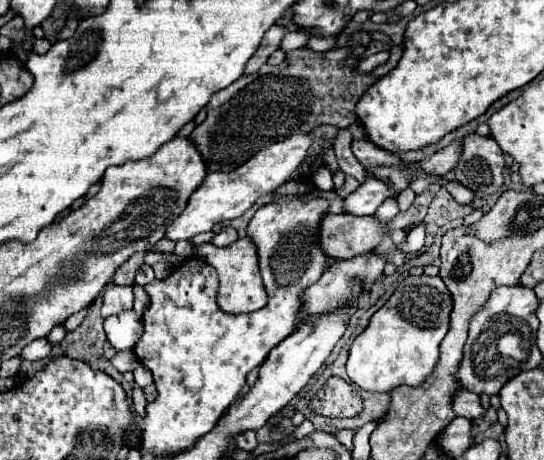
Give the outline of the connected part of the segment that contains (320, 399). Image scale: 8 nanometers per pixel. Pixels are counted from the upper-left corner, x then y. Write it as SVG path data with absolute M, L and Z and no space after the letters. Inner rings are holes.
M330 378L312 398L310 410L328 418L351 418L362 410L362 398L342 378Z

